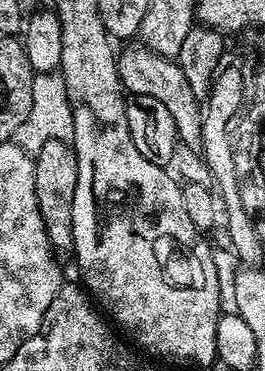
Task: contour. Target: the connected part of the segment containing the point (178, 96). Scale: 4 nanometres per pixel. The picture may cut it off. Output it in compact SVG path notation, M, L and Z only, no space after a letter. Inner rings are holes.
M127 44L124 50L120 49L117 54L119 63L119 79L123 81L124 91L128 95L148 94L153 96L161 104L165 104L166 110L173 116L173 124L179 133L180 142L196 148L202 147L202 124L204 107L197 96L193 96L193 88L189 88L185 81L185 72L181 72L178 61L166 58L150 50L142 44Z

